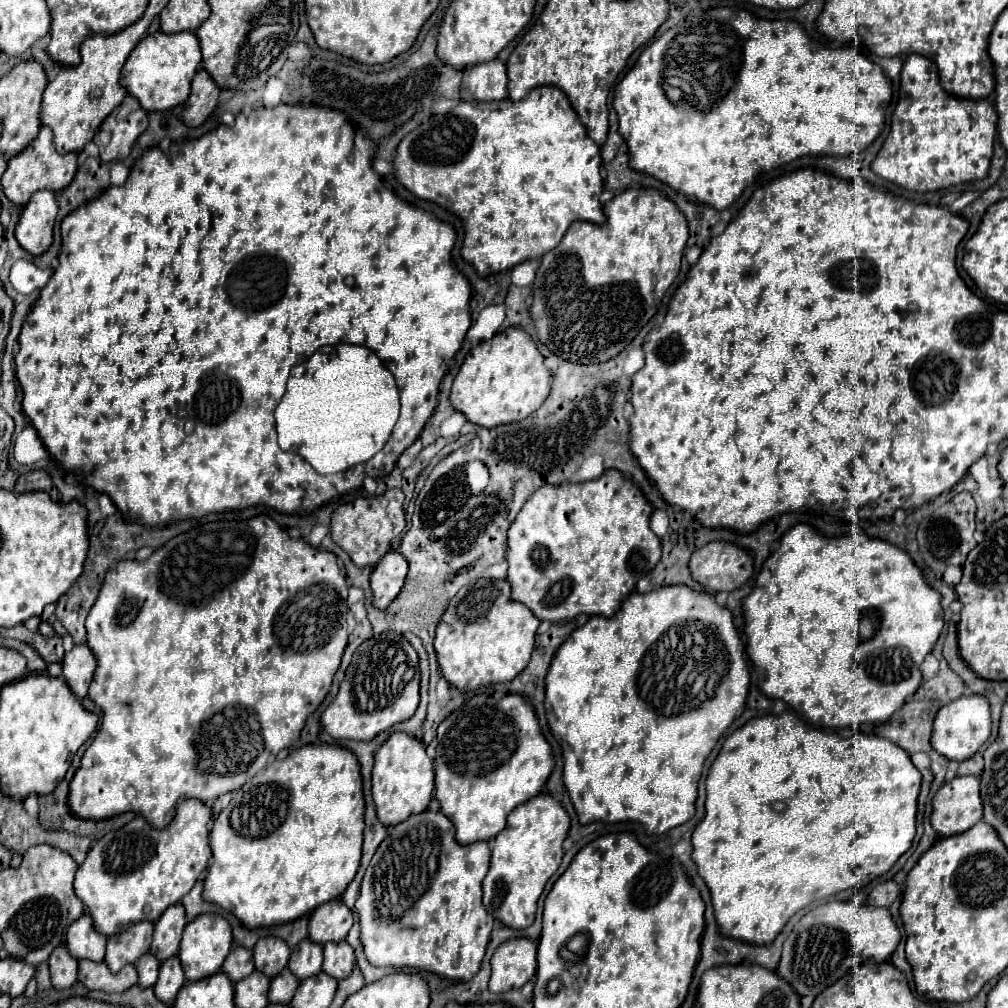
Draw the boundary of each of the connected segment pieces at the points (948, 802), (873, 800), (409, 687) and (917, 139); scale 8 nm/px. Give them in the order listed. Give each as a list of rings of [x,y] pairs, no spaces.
[[[954,777],[944,783],[932,799],[930,823],[940,837],[964,833],[982,819],[980,779]]]
[[[784,711],[778,717],[768,715],[768,717],[756,717],[748,721],[744,727],[736,729],[724,741],[722,749],[718,757],[714,759],[708,779],[706,779],[706,793],[708,793],[706,817],[702,819],[702,823],[698,823],[698,827],[692,833],[692,847],[694,847],[692,859],[696,863],[698,875],[706,881],[710,889],[714,915],[716,915],[716,923],[718,923],[722,937],[730,937],[730,939],[738,939],[738,941],[754,943],[754,945],[770,945],[796,911],[810,905],[812,901],[824,899],[838,891],[864,887],[870,879],[890,871],[892,865],[898,861],[898,857],[910,849],[914,833],[916,833],[916,801],[920,793],[922,775],[912,765],[908,753],[900,749],[896,743],[873,734],[855,733],[848,738],[838,737],[836,733],[826,733],[820,729],[810,729],[794,713]]]
[[[386,635],[372,637],[354,651],[336,699],[320,717],[322,729],[334,739],[372,741],[378,733],[414,715],[418,707],[418,681],[418,655],[402,635],[390,639]]]
[[[908,55],[900,73],[900,91],[898,91],[898,103],[892,113],[890,135],[886,137],[882,149],[878,151],[870,167],[878,177],[892,181],[894,185],[902,189],[918,191],[918,193],[940,191],[940,189],[948,189],[960,183],[984,179],[990,167],[990,159],[992,159],[996,121],[998,121],[998,113],[992,101],[988,99],[968,101],[968,99],[960,99],[960,97],[952,97],[944,93],[932,61],[920,55]]]

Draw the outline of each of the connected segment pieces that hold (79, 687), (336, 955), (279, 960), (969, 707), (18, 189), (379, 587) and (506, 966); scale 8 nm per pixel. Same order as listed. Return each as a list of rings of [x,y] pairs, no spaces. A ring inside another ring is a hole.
[[[74,645],[62,659],[62,679],[78,699],[84,699],[96,669],[96,659],[88,645]]]
[[[346,941],[324,945],[324,965],[322,965],[322,969],[324,969],[324,973],[328,973],[330,977],[334,977],[338,981],[346,979],[354,969],[352,947]]]
[[[262,937],[254,947],[256,969],[268,977],[276,977],[288,963],[290,949],[286,941],[278,937]]]
[[[970,695],[960,697],[938,711],[930,743],[934,751],[938,751],[948,761],[966,761],[984,745],[988,737],[990,737],[990,703],[982,695]]]
[[[42,127],[38,137],[18,155],[14,155],[8,161],[8,169],[2,175],[2,189],[4,195],[18,207],[24,207],[32,193],[40,191],[40,189],[48,189],[48,191],[60,191],[66,189],[70,185],[70,181],[76,175],[76,167],[78,167],[78,155],[76,153],[68,153],[68,155],[58,155],[52,143],[52,131],[48,127]]]
[[[390,551],[386,553],[380,563],[374,567],[372,577],[370,577],[370,587],[372,587],[372,605],[380,611],[384,611],[400,593],[404,579],[406,579],[408,563],[400,553]]]
[[[526,937],[510,939],[496,949],[490,963],[492,977],[488,989],[492,993],[520,989],[536,973],[536,943]]]

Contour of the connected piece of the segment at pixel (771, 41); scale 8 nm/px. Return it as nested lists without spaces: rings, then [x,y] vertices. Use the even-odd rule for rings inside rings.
[[[716,7],[708,9],[698,17],[690,17],[682,21],[682,25],[668,29],[662,37],[658,37],[652,45],[648,45],[636,65],[628,71],[628,75],[616,85],[614,89],[614,109],[618,113],[618,133],[628,145],[630,165],[636,171],[642,171],[666,185],[670,185],[674,191],[696,199],[708,207],[714,207],[718,211],[732,205],[734,199],[740,197],[740,193],[764,171],[772,171],[784,163],[790,163],[802,155],[834,155],[844,157],[852,153],[864,151],[882,131],[884,127],[884,113],[886,107],[892,101],[892,87],[886,75],[878,65],[874,65],[868,57],[856,48],[845,45],[841,48],[824,47],[816,41],[812,41],[806,31],[796,21],[766,21],[750,15],[744,9],[730,9],[730,7]]]

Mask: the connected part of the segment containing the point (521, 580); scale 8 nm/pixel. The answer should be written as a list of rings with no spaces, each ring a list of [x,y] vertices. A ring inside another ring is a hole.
[[[610,469],[602,477],[586,483],[544,485],[534,491],[514,523],[508,529],[508,583],[512,587],[512,601],[524,603],[540,621],[572,621],[580,613],[612,617],[628,597],[636,581],[650,575],[660,561],[662,545],[656,533],[648,527],[652,507],[642,491],[618,471]]]

